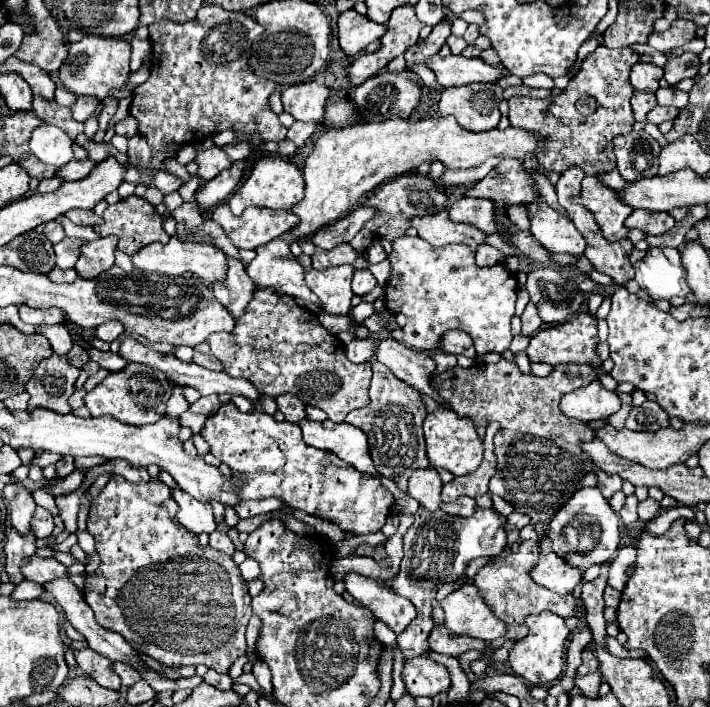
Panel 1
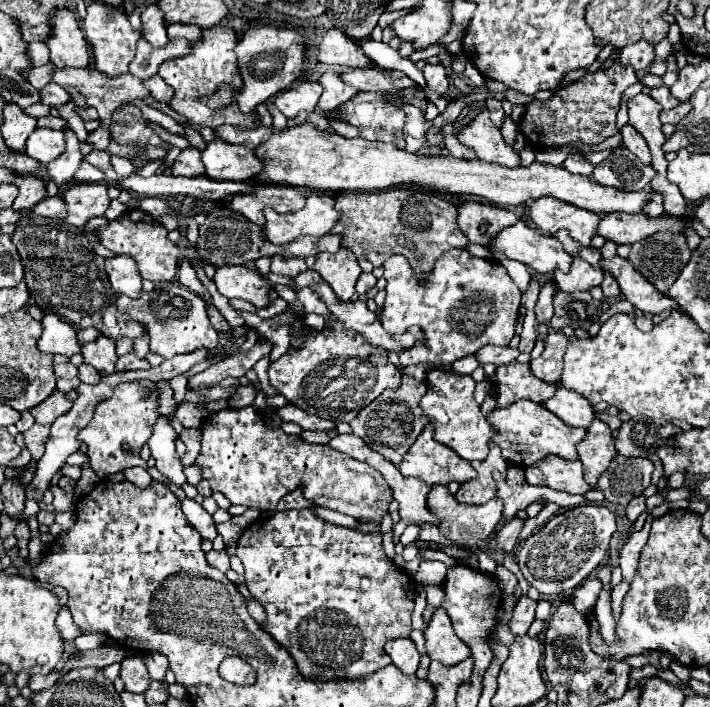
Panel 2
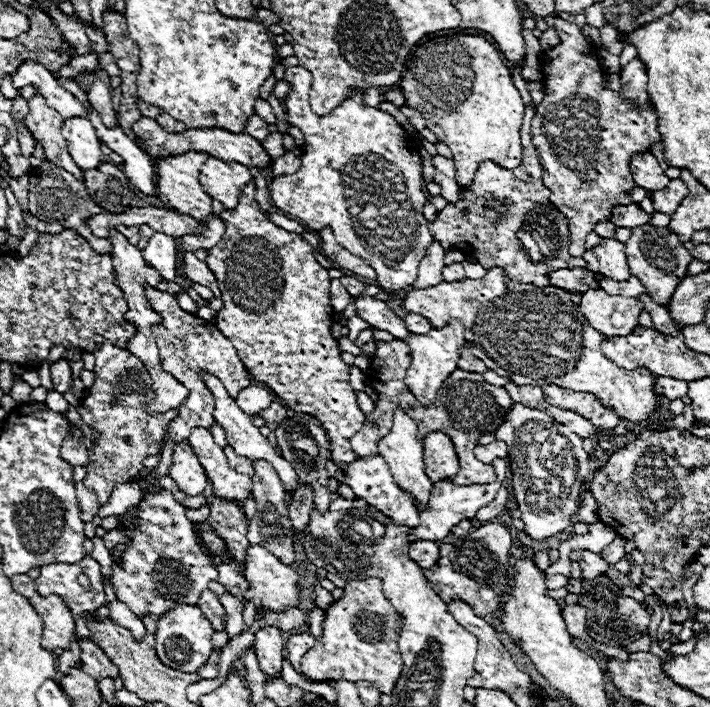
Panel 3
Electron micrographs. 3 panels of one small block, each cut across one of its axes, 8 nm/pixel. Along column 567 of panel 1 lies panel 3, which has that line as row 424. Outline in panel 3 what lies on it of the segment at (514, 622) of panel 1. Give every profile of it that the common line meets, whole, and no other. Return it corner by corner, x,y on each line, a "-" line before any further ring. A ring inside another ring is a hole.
544,386
542,390
550,406
582,414
584,418
594,422
594,426
600,426
604,430
612,430
618,426
618,416
612,410
604,408
598,402
598,398
592,394
578,394
578,392
570,392
564,388
554,388
554,386

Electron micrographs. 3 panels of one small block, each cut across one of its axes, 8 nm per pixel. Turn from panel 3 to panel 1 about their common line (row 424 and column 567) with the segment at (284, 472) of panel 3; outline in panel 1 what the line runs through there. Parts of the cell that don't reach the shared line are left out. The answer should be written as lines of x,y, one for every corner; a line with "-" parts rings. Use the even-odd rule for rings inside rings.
544,202
532,204
528,208
528,216
532,222
534,238
550,252
564,252
570,256
582,256
586,242
576,226
560,216
556,210
548,208

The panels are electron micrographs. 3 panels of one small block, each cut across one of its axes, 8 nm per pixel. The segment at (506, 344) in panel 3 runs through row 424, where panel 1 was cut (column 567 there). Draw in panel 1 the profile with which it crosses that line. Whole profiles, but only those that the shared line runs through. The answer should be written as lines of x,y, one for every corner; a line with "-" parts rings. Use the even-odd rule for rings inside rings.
542,612
532,614
526,618
528,624
528,636
524,640
518,640
510,650
510,666
512,672
520,678
524,678
530,686
546,686
560,678
562,666
564,666
564,644
568,640
570,630
566,628
564,620
558,614

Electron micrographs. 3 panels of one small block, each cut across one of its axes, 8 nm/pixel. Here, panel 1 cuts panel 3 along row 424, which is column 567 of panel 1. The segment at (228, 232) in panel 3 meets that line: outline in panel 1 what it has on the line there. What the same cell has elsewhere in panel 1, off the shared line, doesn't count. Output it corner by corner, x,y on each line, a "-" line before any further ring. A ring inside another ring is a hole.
576,314
572,320
558,324
558,330
538,330
534,336
530,336
530,344
528,344
528,358
530,362
544,362
544,364
590,364
594,368
602,366
600,356
596,354
596,346
598,346
598,334
594,334
594,326
596,326
596,318
592,318
590,314

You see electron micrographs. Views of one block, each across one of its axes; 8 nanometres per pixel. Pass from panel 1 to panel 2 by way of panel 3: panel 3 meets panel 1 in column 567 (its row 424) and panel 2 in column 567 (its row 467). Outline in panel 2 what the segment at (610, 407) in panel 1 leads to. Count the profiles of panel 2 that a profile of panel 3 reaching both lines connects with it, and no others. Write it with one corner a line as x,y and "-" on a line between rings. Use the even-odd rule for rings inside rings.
560,386
558,392
544,402
544,406
568,426
588,428
594,420
594,408
590,402
586,402
582,394
574,394
574,390
566,390
564,386

